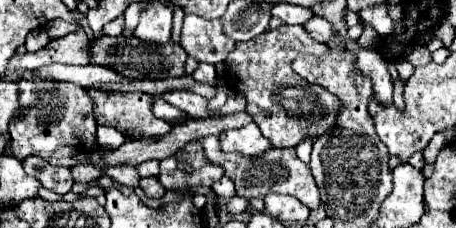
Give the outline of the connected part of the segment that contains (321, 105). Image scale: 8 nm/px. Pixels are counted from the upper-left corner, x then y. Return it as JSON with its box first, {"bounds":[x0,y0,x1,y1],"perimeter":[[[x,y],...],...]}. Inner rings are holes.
{"bounds":[226,26,340,148],"perimeter":[[[280,26],[278,30],[266,30],[264,34],[252,38],[250,42],[238,42],[236,48],[232,50],[232,54],[228,54],[228,60],[226,60],[228,86],[246,96],[246,100],[248,100],[246,112],[252,114],[254,122],[258,124],[258,128],[270,140],[272,146],[278,146],[278,148],[280,146],[298,146],[308,136],[308,132],[314,138],[322,136],[336,122],[336,114],[340,110],[340,100],[334,94],[330,94],[328,90],[324,90],[322,86],[304,82],[304,78],[300,78],[292,70],[292,62],[296,60],[296,56],[298,54],[318,54],[316,52],[318,44],[322,44],[322,42],[316,42],[314,38],[310,38],[310,34],[304,30],[304,26]]]}

